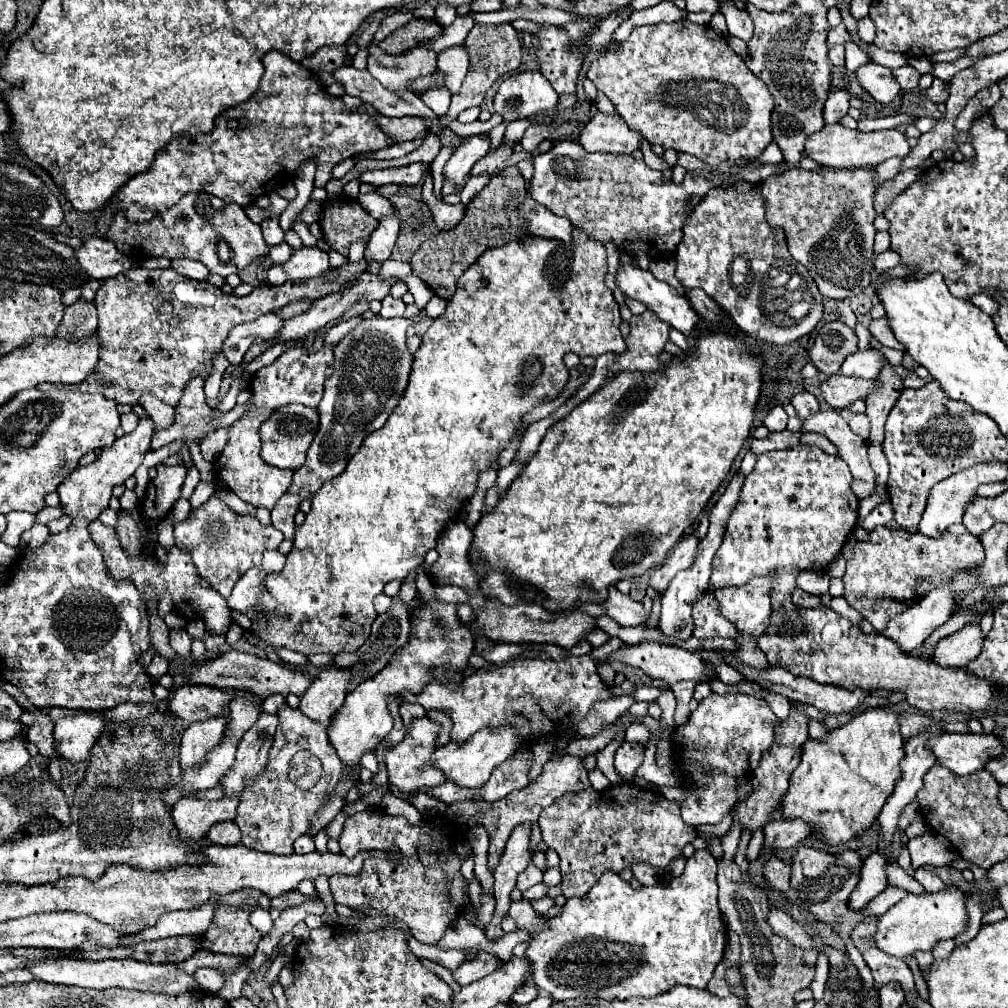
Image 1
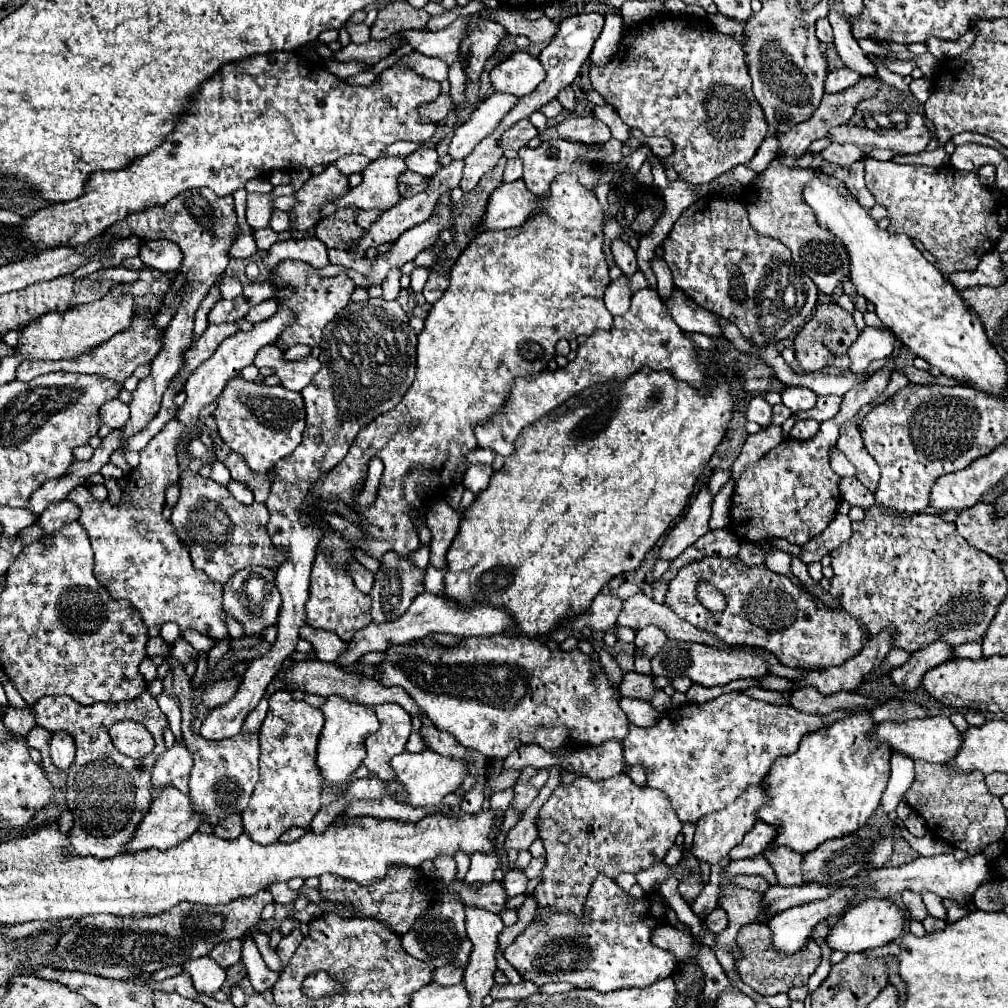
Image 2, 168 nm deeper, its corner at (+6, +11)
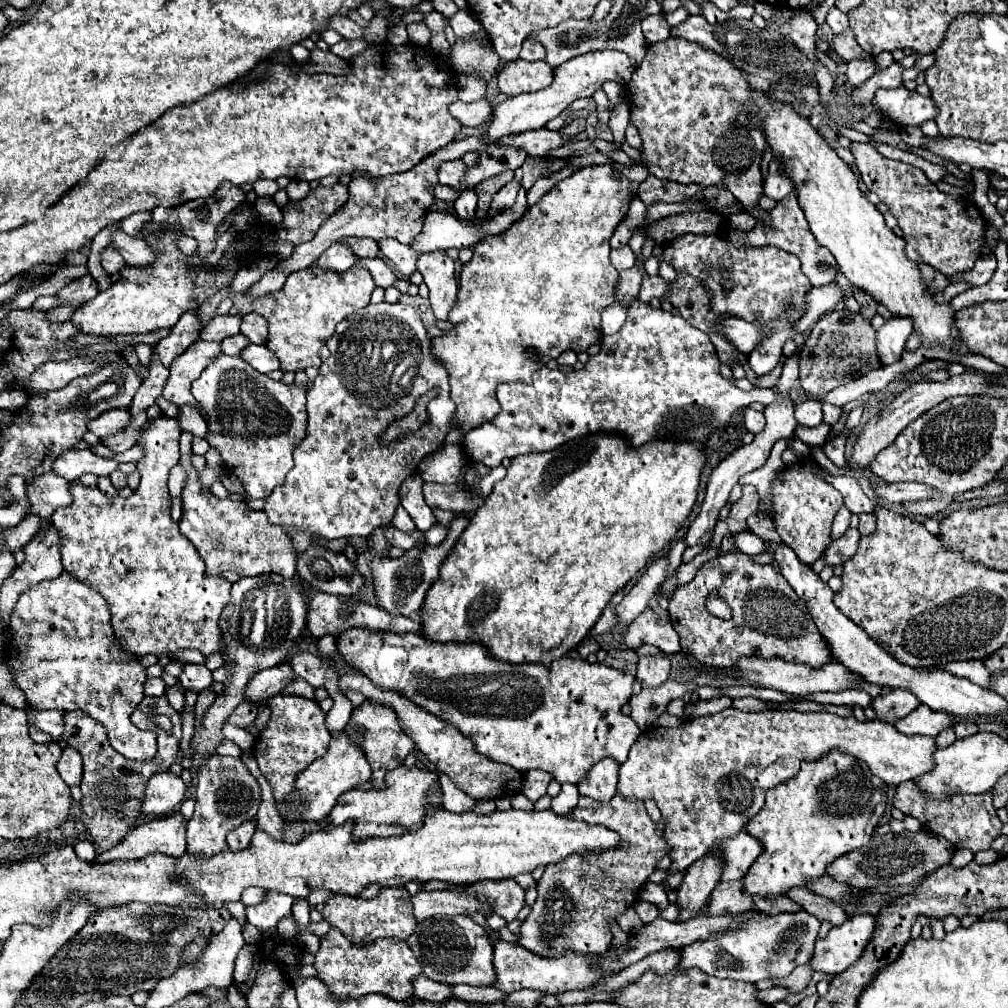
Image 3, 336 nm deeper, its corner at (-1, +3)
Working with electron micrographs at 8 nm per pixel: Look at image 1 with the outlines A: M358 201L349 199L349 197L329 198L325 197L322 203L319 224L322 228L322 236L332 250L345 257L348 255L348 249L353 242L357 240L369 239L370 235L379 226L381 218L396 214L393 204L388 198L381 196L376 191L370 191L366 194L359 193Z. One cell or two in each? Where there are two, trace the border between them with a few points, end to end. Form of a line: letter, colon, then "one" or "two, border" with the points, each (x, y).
A: two, border (356, 201), (367, 212), (378, 221)

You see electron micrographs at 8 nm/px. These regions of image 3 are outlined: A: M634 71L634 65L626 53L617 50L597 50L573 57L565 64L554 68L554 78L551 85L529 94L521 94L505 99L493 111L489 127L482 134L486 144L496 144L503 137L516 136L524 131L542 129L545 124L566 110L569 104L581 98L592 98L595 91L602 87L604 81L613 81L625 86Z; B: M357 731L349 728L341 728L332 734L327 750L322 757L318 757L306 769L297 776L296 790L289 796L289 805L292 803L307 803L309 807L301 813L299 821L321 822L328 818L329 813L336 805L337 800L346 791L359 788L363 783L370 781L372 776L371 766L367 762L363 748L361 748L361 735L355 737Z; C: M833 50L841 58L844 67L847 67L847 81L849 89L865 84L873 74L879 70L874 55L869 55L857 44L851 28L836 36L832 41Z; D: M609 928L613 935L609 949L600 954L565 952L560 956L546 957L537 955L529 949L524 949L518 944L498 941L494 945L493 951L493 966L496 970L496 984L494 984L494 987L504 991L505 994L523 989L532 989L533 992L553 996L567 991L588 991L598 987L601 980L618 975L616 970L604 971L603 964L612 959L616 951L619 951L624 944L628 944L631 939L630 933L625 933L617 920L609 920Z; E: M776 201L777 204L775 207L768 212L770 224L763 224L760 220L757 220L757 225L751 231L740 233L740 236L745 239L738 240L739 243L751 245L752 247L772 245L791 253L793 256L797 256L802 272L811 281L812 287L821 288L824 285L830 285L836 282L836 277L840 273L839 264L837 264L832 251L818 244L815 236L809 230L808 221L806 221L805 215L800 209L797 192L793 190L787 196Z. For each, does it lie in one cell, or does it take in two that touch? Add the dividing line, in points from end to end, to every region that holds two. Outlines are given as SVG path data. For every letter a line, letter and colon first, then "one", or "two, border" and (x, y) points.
A: one
B: one
C: two, border (843, 63), (848, 60), (867, 59), (877, 70)
D: one
E: one

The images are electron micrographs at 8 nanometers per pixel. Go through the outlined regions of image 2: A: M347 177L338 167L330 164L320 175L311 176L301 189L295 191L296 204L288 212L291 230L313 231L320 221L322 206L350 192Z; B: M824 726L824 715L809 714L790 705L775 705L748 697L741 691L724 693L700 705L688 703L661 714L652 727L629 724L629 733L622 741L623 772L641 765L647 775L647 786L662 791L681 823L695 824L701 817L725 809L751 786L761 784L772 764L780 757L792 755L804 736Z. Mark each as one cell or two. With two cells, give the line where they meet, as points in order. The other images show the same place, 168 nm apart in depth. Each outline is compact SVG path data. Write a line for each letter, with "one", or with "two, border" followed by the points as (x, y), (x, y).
A: one
B: one

